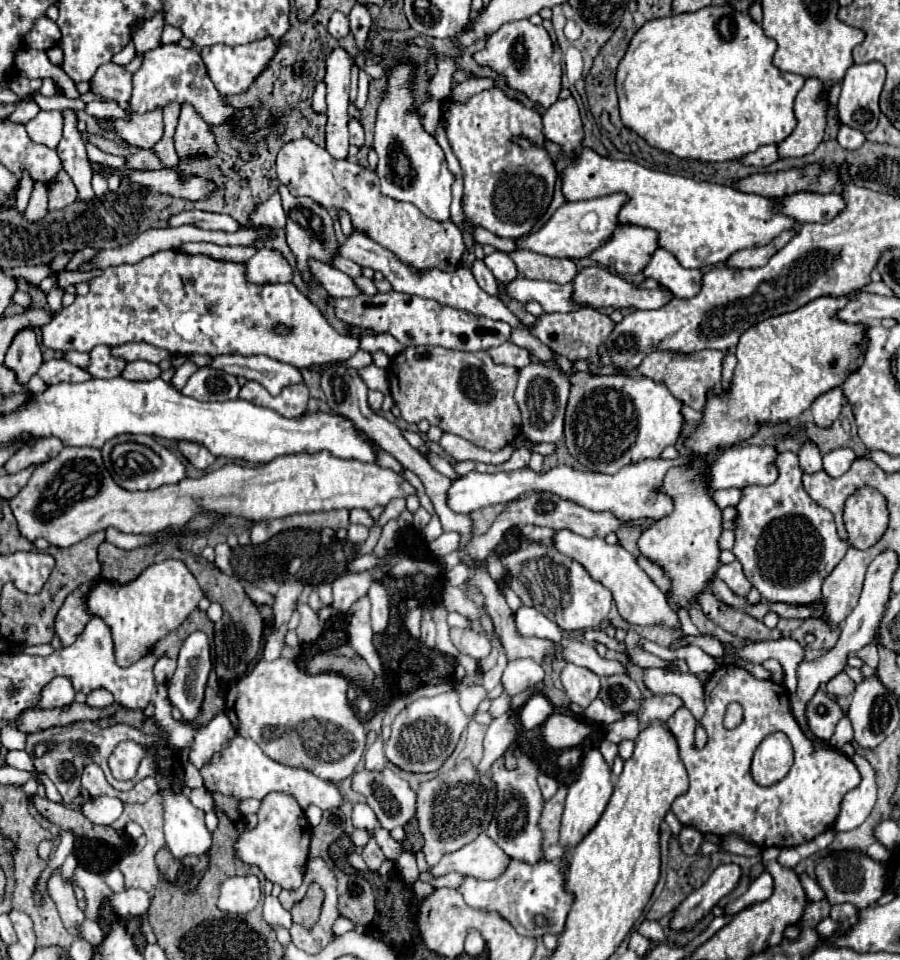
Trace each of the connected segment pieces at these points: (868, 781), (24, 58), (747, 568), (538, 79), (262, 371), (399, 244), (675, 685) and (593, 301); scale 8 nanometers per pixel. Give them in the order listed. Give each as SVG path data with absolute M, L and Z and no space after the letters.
M858 754L852 758L852 762L860 770L862 782L858 788L850 790L844 796L840 814L834 824L836 832L850 832L850 830L858 828L868 818L868 814L876 802L876 772L874 772L874 768L868 764L866 758L858 756Z
M18 48L14 52L14 66L26 78L52 78L54 82L58 82L62 86L64 96L80 98L74 82L66 76L66 72L62 68L50 64L46 52L42 52L42 50Z
M782 452L778 456L778 470L780 476L770 486L746 486L742 492L742 502L738 508L736 518L736 544L732 552L736 554L738 562L744 568L746 578L752 586L760 592L764 602L784 602L792 606L806 606L816 604L822 600L822 582L824 578L838 566L848 550L848 542L838 538L834 516L818 506L802 486L802 470L798 466L798 456L794 452Z
M530 20L506 22L488 38L486 48L474 54L474 60L502 74L510 88L528 94L544 108L552 106L558 100L562 66L552 62L552 42L544 26L534 26Z
M240 354L216 356L210 366L220 368L234 376L244 376L246 380L256 380L270 394L278 394L282 388L302 382L298 368L272 360L268 356L240 356Z
M308 138L292 140L278 150L276 174L278 180L288 186L290 194L308 196L324 206L328 212L346 210L354 230L390 250L402 264L408 264L412 270L438 268L444 272L452 272L462 264L466 246L456 224L452 224L450 220L434 222L426 218L414 204L386 198L378 190L378 176L374 170L348 160L336 160L328 154L326 148L320 148Z
M644 668L642 680L648 690L654 694L678 694L684 700L684 706L690 708L694 718L699 721L705 714L702 700L702 682L694 674L676 674L660 668Z
M592 266L592 268L584 268L576 278L574 278L574 300L600 308L600 306L612 306L612 308L624 308L624 306L634 306L638 310L656 310L666 306L670 300L674 298L674 294L668 288L654 288L654 290L640 290L628 282L624 282L622 278L610 274L606 268L600 266Z

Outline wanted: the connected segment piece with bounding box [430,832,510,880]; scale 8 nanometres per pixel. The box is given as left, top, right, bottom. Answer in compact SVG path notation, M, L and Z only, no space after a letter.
M482 832L462 850L446 854L438 866L430 868L430 872L434 876L444 876L456 870L478 880L496 880L504 874L508 864L510 858L504 854L504 850L486 832Z

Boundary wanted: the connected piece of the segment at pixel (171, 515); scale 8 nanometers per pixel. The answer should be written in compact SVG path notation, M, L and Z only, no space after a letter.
M66 446L56 458L38 464L28 480L28 484L22 488L22 492L10 500L14 504L14 518L18 522L20 534L34 542L36 538L46 538L54 546L72 546L74 542L80 542L82 538L88 538L90 534L98 530L106 530L108 526L114 526L120 532L126 534L156 534L160 530L166 530L166 526L182 526L190 514L194 514L194 502L202 502L206 510L222 512L222 514L238 514L244 518L250 518L254 522L262 520L274 520L274 518L286 518L292 514L302 512L330 512L330 510L372 510L374 506L386 506L392 498L406 498L410 494L416 494L416 488L396 474L390 468L380 468L374 462L358 462L358 460L340 460L326 452L318 454L292 454L292 456L280 456L272 462L256 468L244 468L244 466L224 466L220 470L208 472L202 478L184 478L180 484L172 486L160 486L156 490L146 492L128 492L122 490L108 474L108 470L102 464L100 450L94 448L74 448Z

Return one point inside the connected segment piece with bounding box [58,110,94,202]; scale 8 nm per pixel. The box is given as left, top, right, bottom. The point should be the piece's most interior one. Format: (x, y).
(72, 152)

